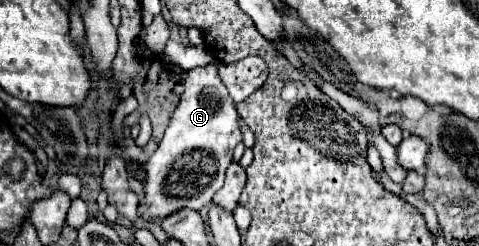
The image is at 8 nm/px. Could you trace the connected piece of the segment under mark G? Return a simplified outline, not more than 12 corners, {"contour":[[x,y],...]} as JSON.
{"contour":[[218,64],[192,68],[144,164],[138,216],[202,210],[224,184],[240,116]]}

